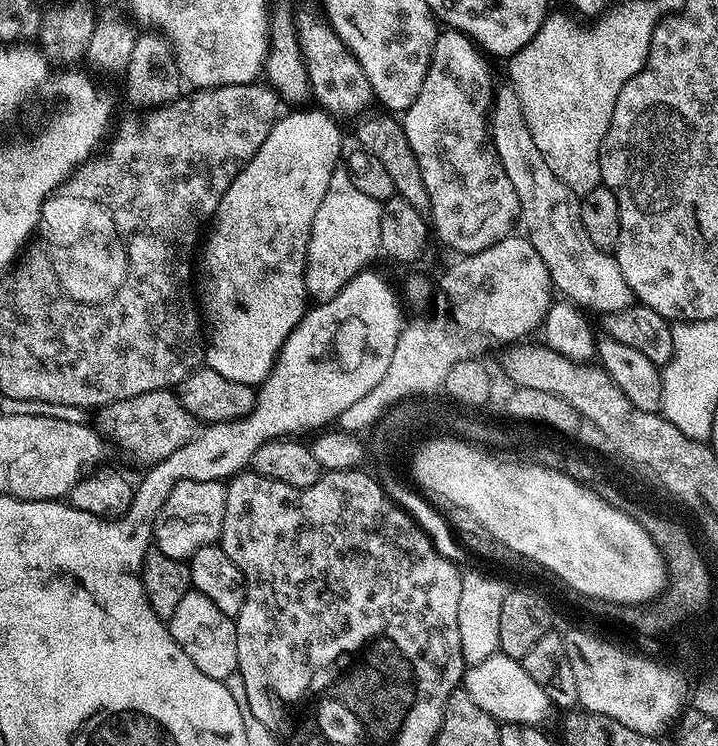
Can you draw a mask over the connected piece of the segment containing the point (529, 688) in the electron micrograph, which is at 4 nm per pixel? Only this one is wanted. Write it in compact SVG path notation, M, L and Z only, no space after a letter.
M495 654L482 662L471 665L465 671L462 681L462 690L486 710L498 722L505 724L530 724L533 726L543 725L547 718L550 705L546 694L542 694L542 686L526 674L521 661L510 658L503 654Z

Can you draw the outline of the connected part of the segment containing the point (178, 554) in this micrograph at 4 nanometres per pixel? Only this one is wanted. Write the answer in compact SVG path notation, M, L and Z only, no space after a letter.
M183 480L170 490L154 525L154 544L162 554L187 561L198 550L220 539L226 514L225 485L219 480Z

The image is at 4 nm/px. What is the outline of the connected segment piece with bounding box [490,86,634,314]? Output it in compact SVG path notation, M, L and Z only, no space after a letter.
M511 86L497 91L490 113L490 135L492 145L506 170L506 178L514 185L520 203L519 223L525 235L550 270L553 287L571 303L581 309L607 314L623 308L633 307L634 297L615 255L598 248L586 233L580 217L580 202L575 192L546 166L542 150L534 146L530 126L522 114L522 102Z

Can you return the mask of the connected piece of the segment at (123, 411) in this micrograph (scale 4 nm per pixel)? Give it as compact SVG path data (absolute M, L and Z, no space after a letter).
M154 390L105 404L95 416L94 424L99 435L107 443L109 440L117 444L130 459L137 460L143 466L162 462L162 458L170 458L178 446L186 446L186 442L190 442L190 438L194 438L198 431L198 421L187 412L179 395L172 390Z

